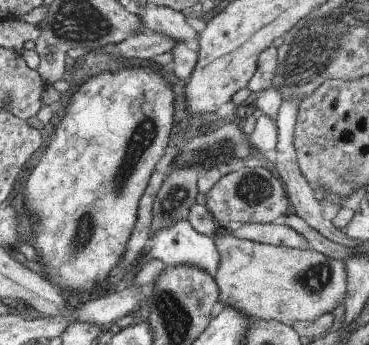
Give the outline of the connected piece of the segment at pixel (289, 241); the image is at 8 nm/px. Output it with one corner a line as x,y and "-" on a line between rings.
253,222
243,223
241,228
237,229
234,232
226,228
224,228
223,230
230,231
232,236
235,236
235,238
243,238
243,240
251,240
251,242
261,242
275,246
297,248
297,250
307,250
309,247
307,239
305,239
303,235
299,234
293,228
290,228
287,225
280,225
276,223
263,224

